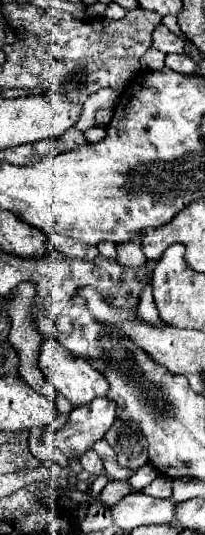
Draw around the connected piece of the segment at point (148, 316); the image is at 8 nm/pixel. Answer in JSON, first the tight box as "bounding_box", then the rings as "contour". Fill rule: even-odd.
{"bounding_box":[137,284,164,326],"contour":[[[147,284],[145,289],[141,292],[140,303],[138,305],[137,314],[146,322],[155,324],[157,326],[162,326],[164,324],[163,320],[159,317],[159,313],[156,309],[153,295],[152,287]]]}

